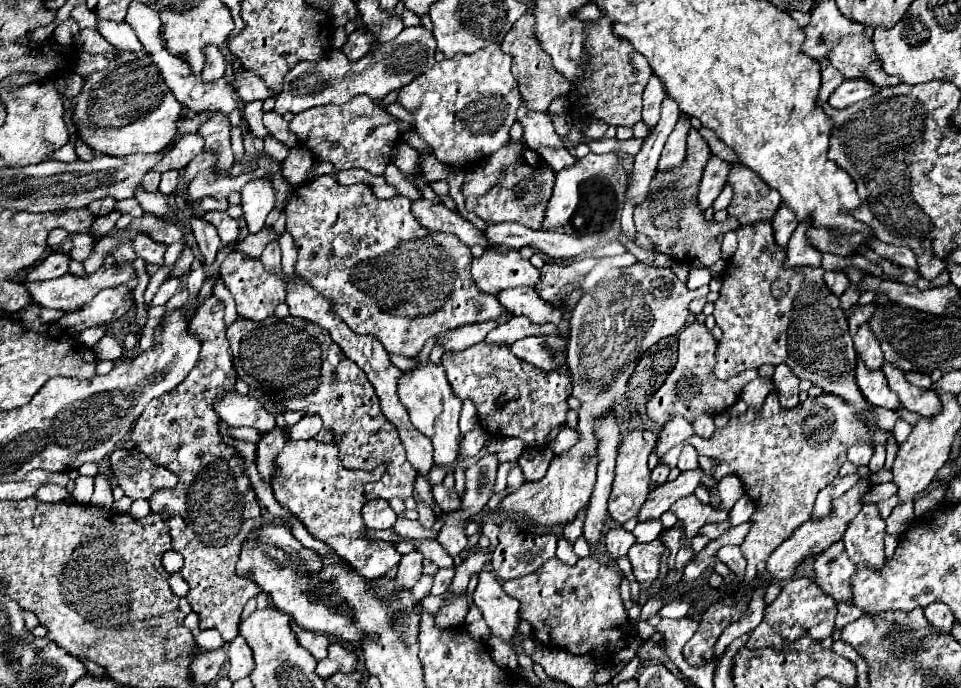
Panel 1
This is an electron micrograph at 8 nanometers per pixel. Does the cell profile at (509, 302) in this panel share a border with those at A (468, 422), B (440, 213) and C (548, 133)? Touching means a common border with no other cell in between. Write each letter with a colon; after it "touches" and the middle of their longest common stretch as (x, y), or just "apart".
A: apart
B: apart
C: apart

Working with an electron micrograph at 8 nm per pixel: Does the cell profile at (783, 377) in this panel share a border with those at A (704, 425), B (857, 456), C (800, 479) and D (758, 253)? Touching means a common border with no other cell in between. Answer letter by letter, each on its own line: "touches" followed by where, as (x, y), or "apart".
A: apart
B: apart
C: touches (780, 405)
D: touches (790, 369)

